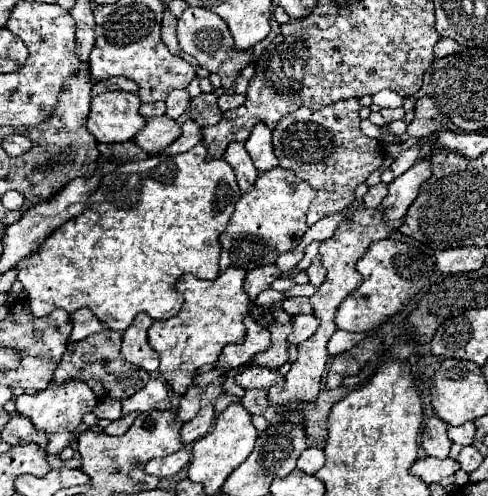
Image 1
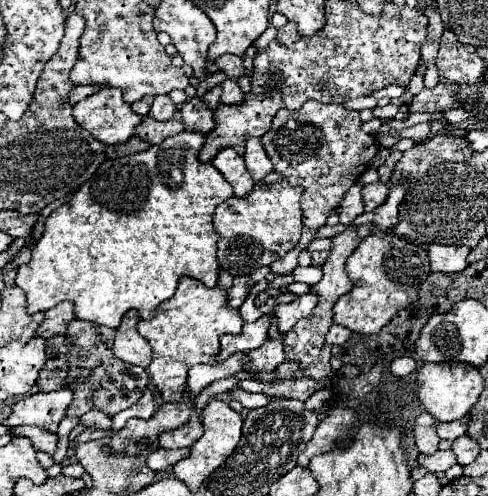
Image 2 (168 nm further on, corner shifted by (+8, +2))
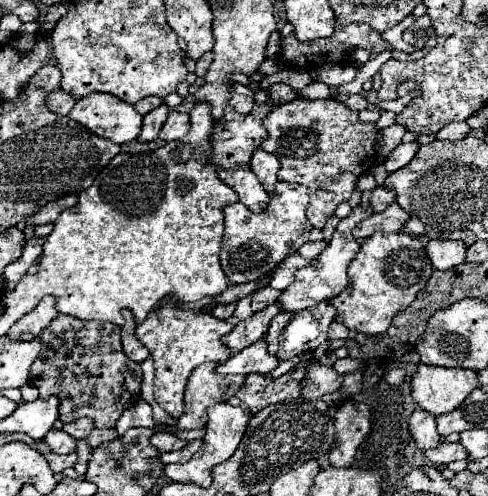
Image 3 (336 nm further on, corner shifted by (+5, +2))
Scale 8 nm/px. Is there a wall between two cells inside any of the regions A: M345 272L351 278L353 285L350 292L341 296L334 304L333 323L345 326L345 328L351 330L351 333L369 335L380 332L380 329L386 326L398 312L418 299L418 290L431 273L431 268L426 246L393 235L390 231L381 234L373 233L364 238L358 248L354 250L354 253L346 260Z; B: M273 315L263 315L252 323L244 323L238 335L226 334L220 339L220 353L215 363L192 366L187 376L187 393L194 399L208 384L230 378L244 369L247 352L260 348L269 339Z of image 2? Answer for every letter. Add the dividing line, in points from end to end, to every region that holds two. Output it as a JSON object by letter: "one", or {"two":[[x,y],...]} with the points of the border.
{"A":"one","B":{"two":[[246,353],[232,353],[226,359],[216,361]]}}

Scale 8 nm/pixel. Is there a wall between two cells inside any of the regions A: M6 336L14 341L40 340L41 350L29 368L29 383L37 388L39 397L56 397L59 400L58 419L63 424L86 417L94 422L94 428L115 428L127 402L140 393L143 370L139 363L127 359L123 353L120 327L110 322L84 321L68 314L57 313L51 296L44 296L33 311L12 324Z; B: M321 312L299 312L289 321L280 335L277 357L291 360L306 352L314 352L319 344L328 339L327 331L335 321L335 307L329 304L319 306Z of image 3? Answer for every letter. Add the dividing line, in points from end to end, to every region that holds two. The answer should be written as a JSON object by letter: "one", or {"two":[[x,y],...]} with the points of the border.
{"A":{"two":[[58,313],[38,334],[38,338]]},"B":"one"}

